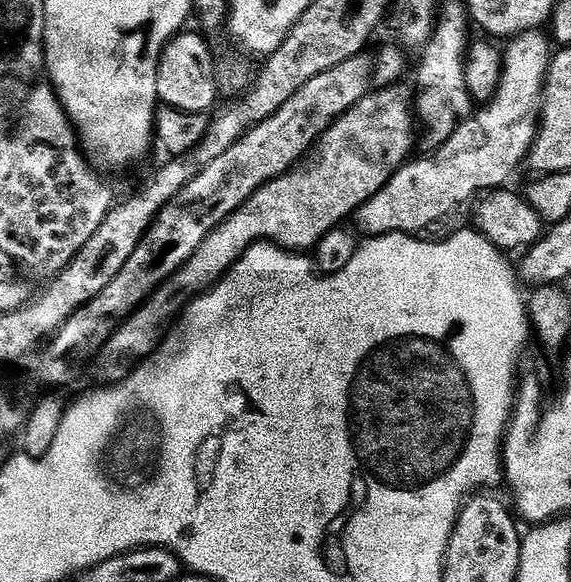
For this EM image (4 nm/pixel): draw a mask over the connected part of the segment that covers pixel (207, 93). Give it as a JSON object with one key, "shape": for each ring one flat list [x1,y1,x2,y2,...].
{"shape":[[185,29,164,47,156,78,156,97,163,106,199,115,211,112,217,106,216,98,222,94,216,79,218,60,212,56,212,47,207,41,199,30]]}

